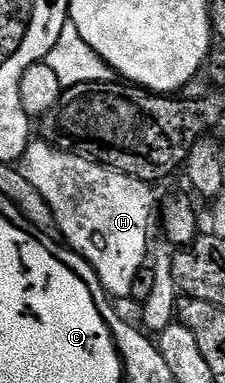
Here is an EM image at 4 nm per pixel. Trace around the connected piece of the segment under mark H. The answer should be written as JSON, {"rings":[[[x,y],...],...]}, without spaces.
{"rings":[[[32,141],[26,146],[26,152],[20,160],[20,170],[28,177],[28,181],[32,181],[32,185],[36,185],[40,197],[48,201],[48,209],[52,209],[58,235],[64,240],[65,246],[90,262],[107,295],[115,300],[129,300],[132,281],[148,259],[146,246],[150,243],[150,210],[154,207],[151,184],[92,159],[73,155],[71,151],[62,151],[45,141]]]}

